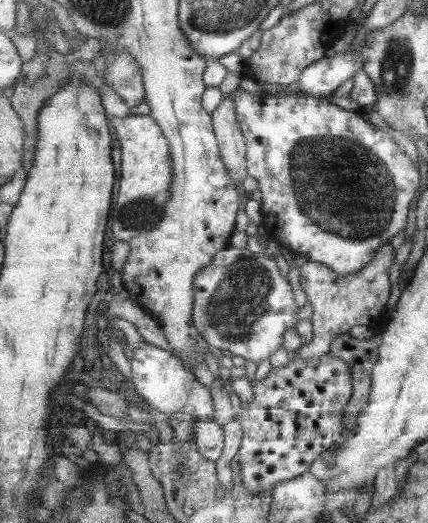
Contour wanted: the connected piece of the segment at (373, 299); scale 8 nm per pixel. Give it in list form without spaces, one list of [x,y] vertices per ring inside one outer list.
[[[390,243],[380,246],[376,257],[359,272],[338,275],[332,268],[320,262],[307,261],[301,266],[301,287],[307,294],[307,300],[314,306],[311,322],[313,323],[312,341],[297,350],[297,357],[303,360],[319,358],[331,352],[333,341],[348,333],[353,326],[369,325],[373,318],[381,316],[389,296],[391,296],[391,266],[395,264],[395,249]]]

